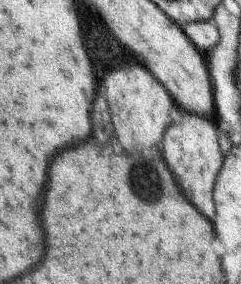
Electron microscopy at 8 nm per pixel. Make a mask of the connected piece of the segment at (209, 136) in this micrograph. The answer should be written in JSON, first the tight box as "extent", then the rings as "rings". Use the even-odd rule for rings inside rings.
{"extent":[166,108,225,218],"rings":[[[179,108],[176,118],[172,125],[166,131],[166,160],[176,172],[182,188],[186,190],[188,198],[210,218],[216,218],[216,194],[217,182],[224,172],[225,156],[218,136],[218,120],[215,118],[205,117],[184,108]]]}

